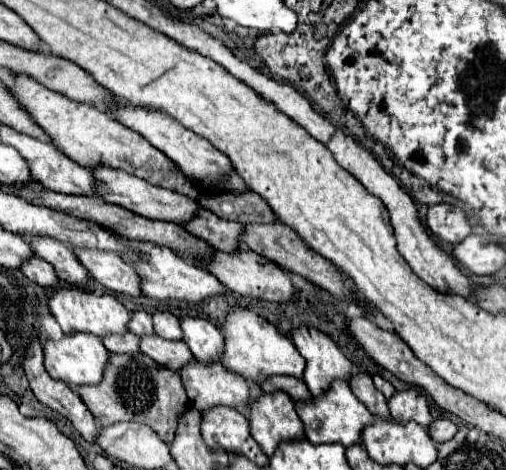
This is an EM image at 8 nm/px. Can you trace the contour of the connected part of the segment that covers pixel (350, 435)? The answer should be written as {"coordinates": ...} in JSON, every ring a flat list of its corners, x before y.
{"coordinates":[[336,381,330,389,328,395,314,397,312,403,296,403,296,411,300,419,304,421,306,427,306,439,312,445,322,445,322,443,340,443,346,449,360,445,362,441,362,431,368,423,374,423,376,417,370,415,370,411,354,397,350,391,350,385,344,381]]}

